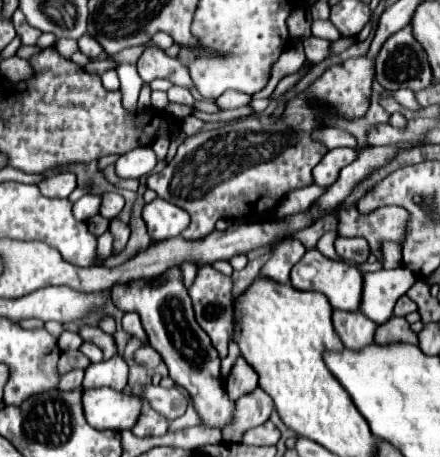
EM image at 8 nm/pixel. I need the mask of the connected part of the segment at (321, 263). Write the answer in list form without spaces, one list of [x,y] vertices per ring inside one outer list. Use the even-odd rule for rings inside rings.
[[[317,248],[305,252],[305,256],[291,270],[291,284],[297,290],[313,290],[327,296],[329,304],[337,310],[359,312],[361,296],[363,296],[363,272],[345,262],[335,262],[325,258]]]

